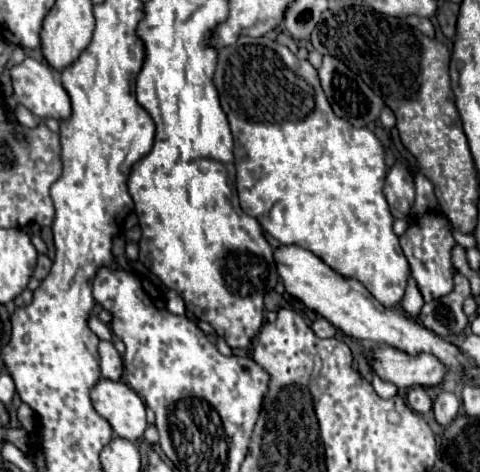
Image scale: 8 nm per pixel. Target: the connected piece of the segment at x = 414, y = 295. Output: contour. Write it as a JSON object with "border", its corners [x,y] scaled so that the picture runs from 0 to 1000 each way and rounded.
{"border":[[[852,585],[848,610],[844,610],[844,627],[840,627],[840,636],[835,636],[835,653],[840,653],[852,669],[869,674],[877,648],[881,648],[881,627],[877,627],[877,619],[873,619],[869,597],[860,593],[860,585]]]}

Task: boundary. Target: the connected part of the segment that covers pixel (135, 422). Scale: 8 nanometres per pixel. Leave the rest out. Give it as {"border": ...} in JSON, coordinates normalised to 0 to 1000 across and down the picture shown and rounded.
{"border":[[[206,805],[190,826],[194,864],[219,886],[248,928],[285,936],[302,907],[302,852],[260,809]]]}

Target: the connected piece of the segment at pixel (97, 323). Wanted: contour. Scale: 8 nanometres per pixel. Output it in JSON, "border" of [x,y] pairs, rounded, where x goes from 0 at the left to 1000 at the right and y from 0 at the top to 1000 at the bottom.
{"border":[[[190,665],[190,669],[185,669],[185,691],[190,691],[190,699],[194,699],[210,720],[231,720],[231,699],[227,699],[227,691],[219,691],[219,686],[202,674],[202,665]]]}

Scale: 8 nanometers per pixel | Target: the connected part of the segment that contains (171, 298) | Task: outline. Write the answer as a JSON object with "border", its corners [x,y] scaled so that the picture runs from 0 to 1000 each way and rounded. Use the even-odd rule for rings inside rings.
{"border":[[[350,614],[344,623],[346,653],[365,667],[383,667],[388,659],[385,642],[369,619]]]}

